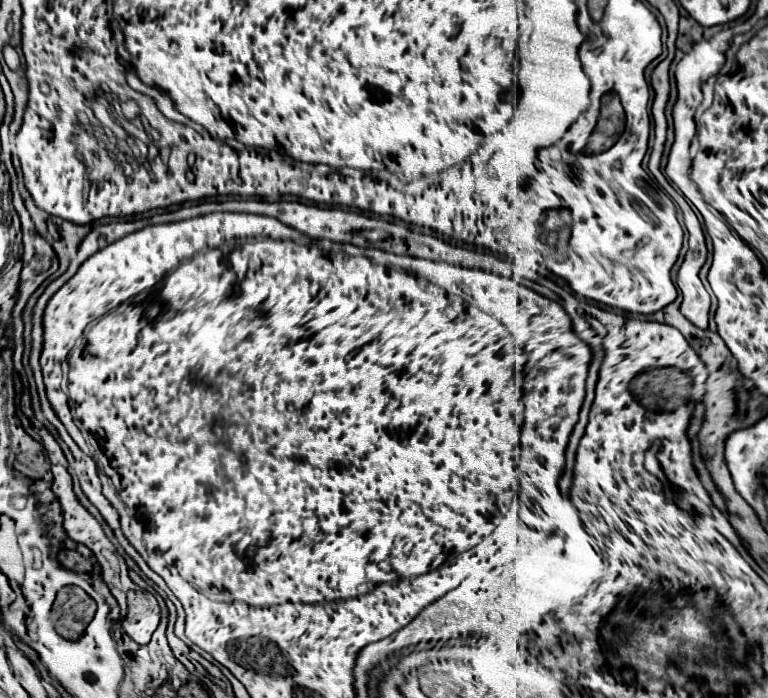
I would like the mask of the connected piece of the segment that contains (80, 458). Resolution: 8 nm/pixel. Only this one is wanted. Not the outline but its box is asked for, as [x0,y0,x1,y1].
[71,449,125,543]

